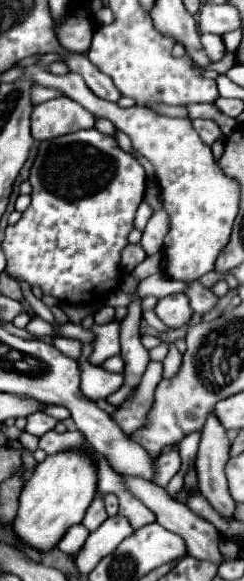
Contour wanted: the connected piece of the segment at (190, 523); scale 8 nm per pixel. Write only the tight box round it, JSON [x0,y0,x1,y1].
[123,475,223,565]

